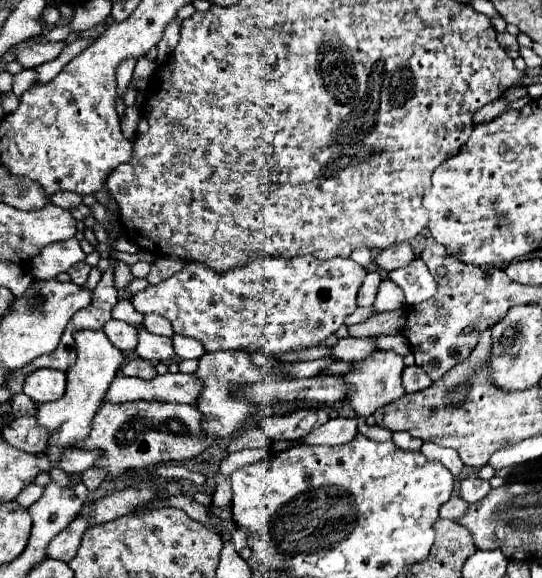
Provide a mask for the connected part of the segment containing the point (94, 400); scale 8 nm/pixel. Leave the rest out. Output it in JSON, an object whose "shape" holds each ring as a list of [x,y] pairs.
{"shape":[[[80,330],[76,334],[76,352],[78,352],[76,364],[66,372],[66,382],[68,382],[66,394],[60,400],[40,404],[38,414],[36,414],[38,424],[50,432],[44,456],[52,464],[58,464],[64,450],[76,448],[76,444],[90,434],[92,418],[100,410],[104,396],[106,396],[112,380],[116,378],[116,372],[124,364],[122,352],[110,344],[110,340],[106,338],[106,334],[102,330],[98,330],[98,332]]]}

